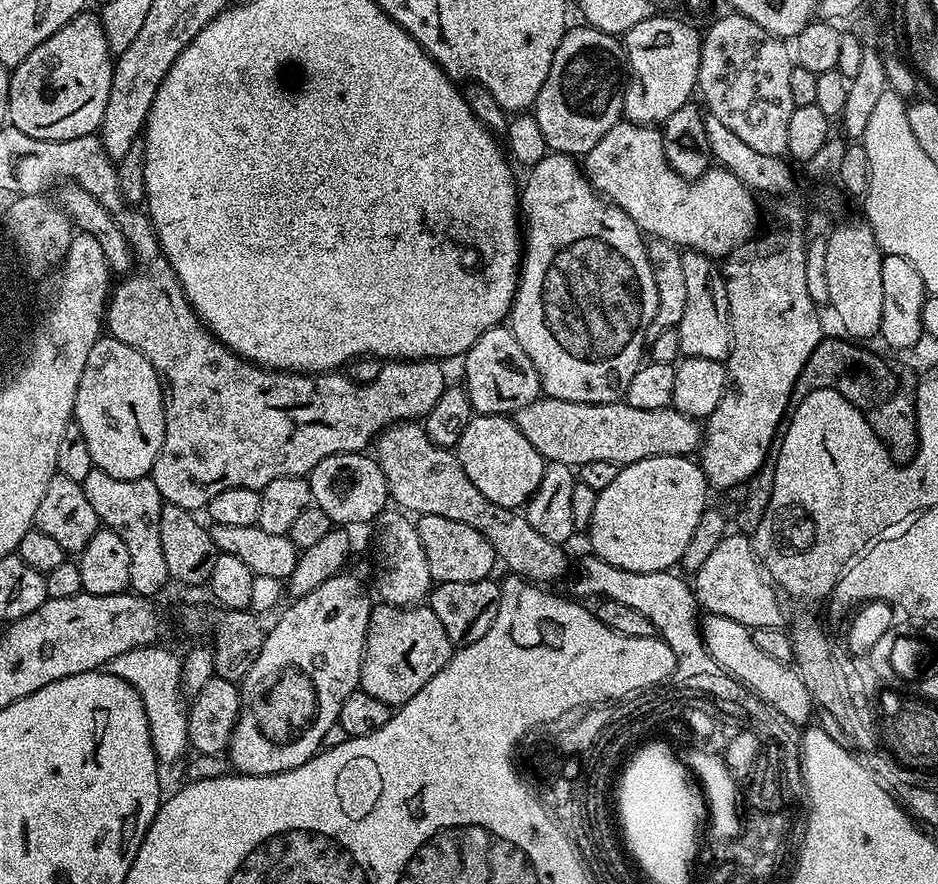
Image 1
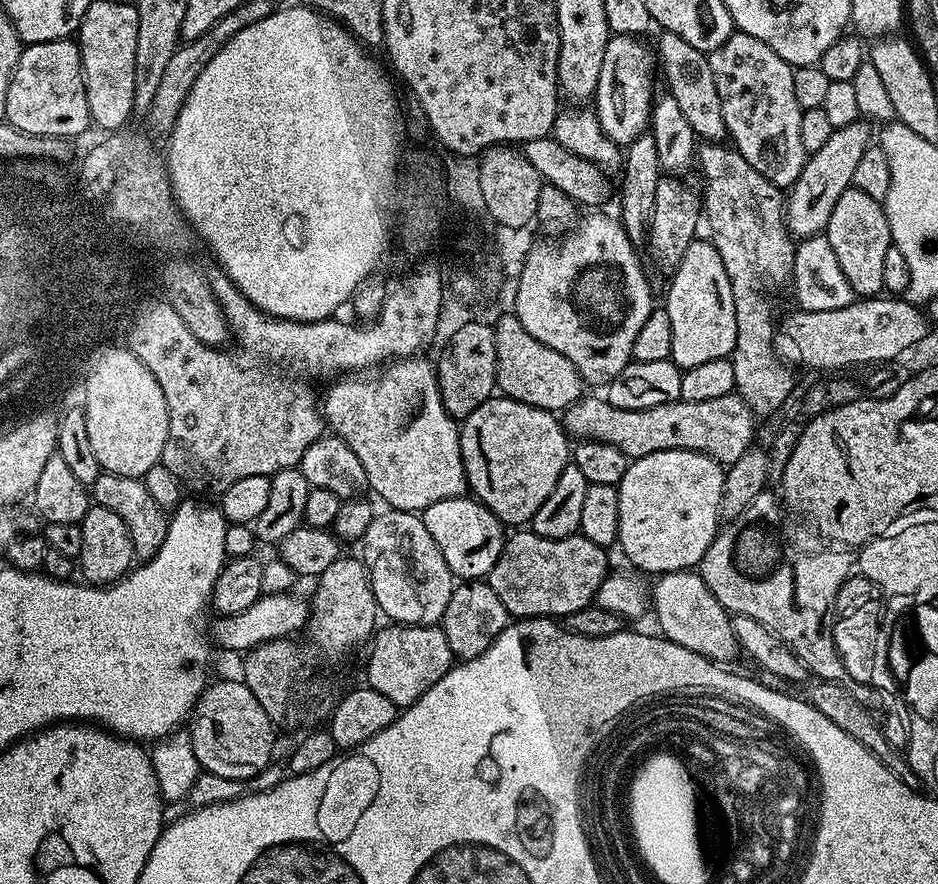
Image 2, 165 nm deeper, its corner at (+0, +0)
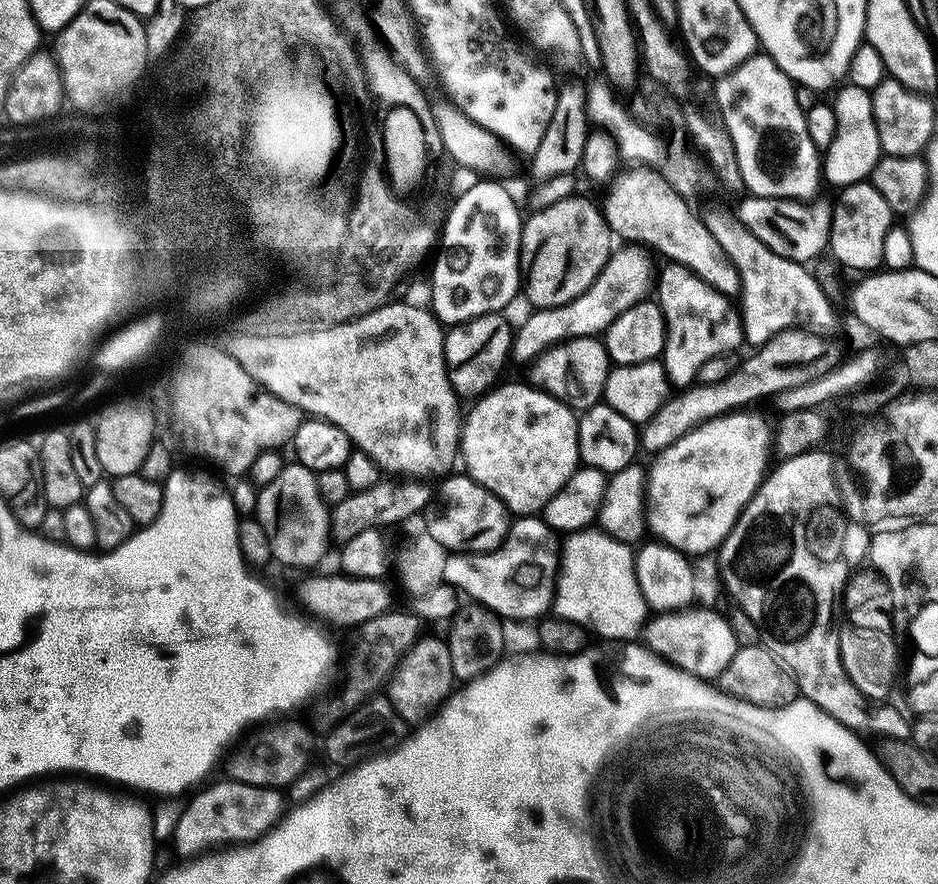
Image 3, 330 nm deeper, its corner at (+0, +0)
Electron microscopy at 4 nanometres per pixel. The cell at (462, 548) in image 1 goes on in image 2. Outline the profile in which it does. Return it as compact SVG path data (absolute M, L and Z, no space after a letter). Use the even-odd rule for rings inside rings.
M465 494L434 502L434 506L427 508L422 517L431 537L438 544L446 565L456 578L467 582L487 577L488 571L494 562L498 562L504 549L506 528L486 505Z

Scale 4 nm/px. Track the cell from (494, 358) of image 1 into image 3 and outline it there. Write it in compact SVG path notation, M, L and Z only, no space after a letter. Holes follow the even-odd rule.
M573 336L563 344L545 348L531 361L530 367L531 383L541 392L548 392L555 400L561 400L573 410L583 410L601 403L610 371L610 361L603 339L594 336Z

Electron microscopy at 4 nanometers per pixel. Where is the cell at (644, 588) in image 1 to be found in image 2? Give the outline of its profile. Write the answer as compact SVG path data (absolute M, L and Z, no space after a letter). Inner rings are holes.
M516 530L504 541L504 549L488 571L486 583L498 594L509 617L546 616L563 618L589 607L606 576L609 553L582 535L546 538L531 530Z

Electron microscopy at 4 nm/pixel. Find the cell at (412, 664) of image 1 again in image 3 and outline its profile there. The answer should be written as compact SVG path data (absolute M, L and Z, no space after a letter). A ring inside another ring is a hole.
M426 636L417 639L412 649L402 657L400 665L386 685L386 695L394 710L398 710L401 718L412 726L427 720L454 691L447 643L443 639L435 640L432 636Z

